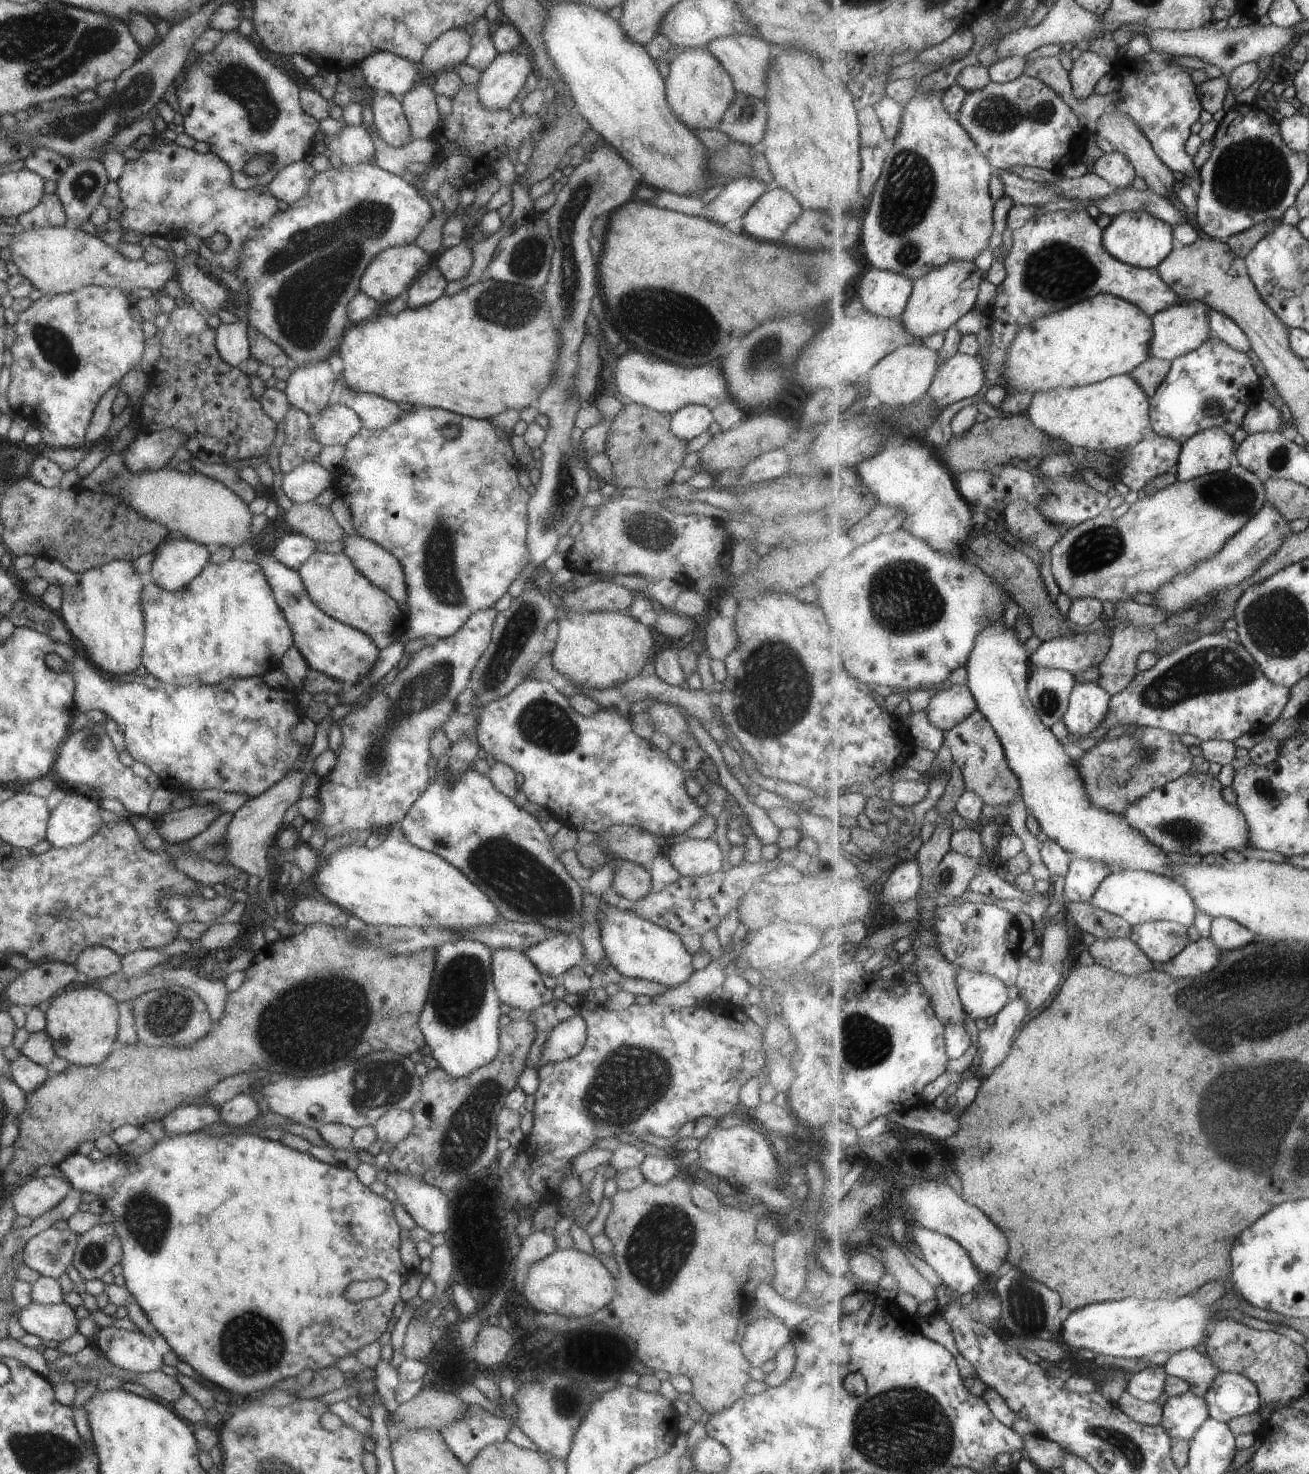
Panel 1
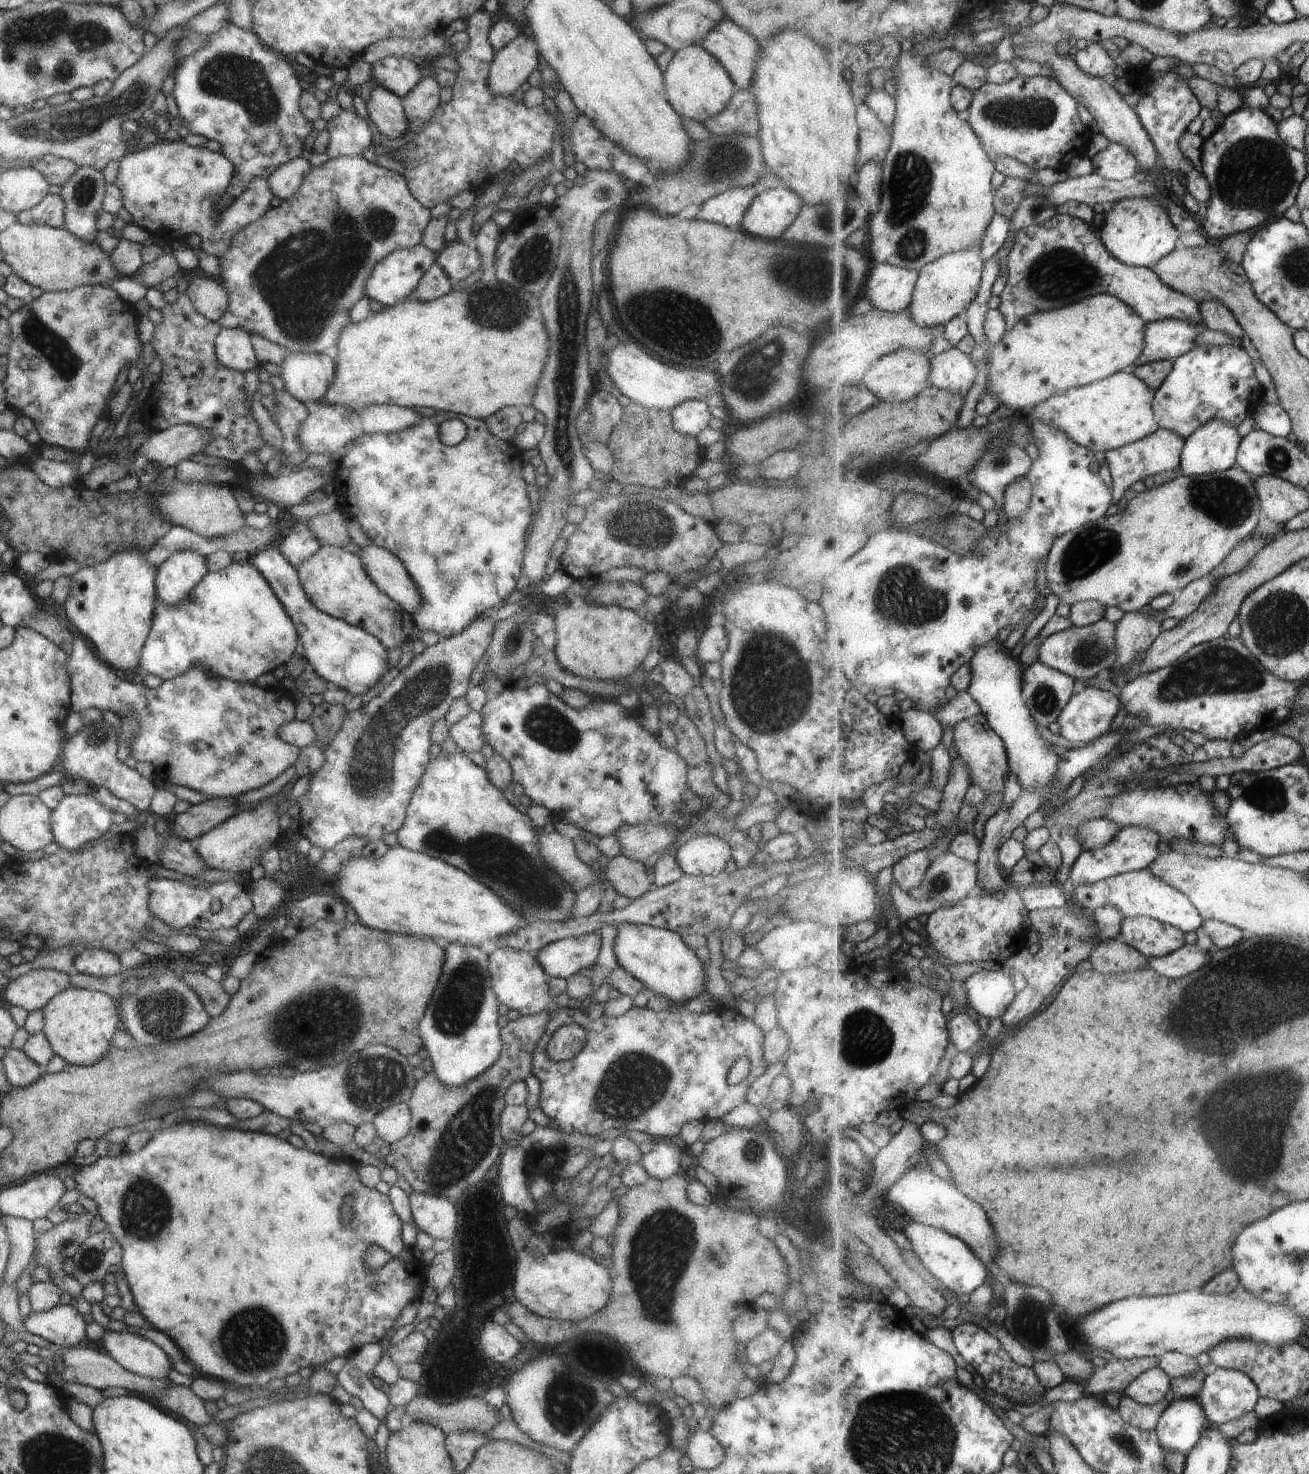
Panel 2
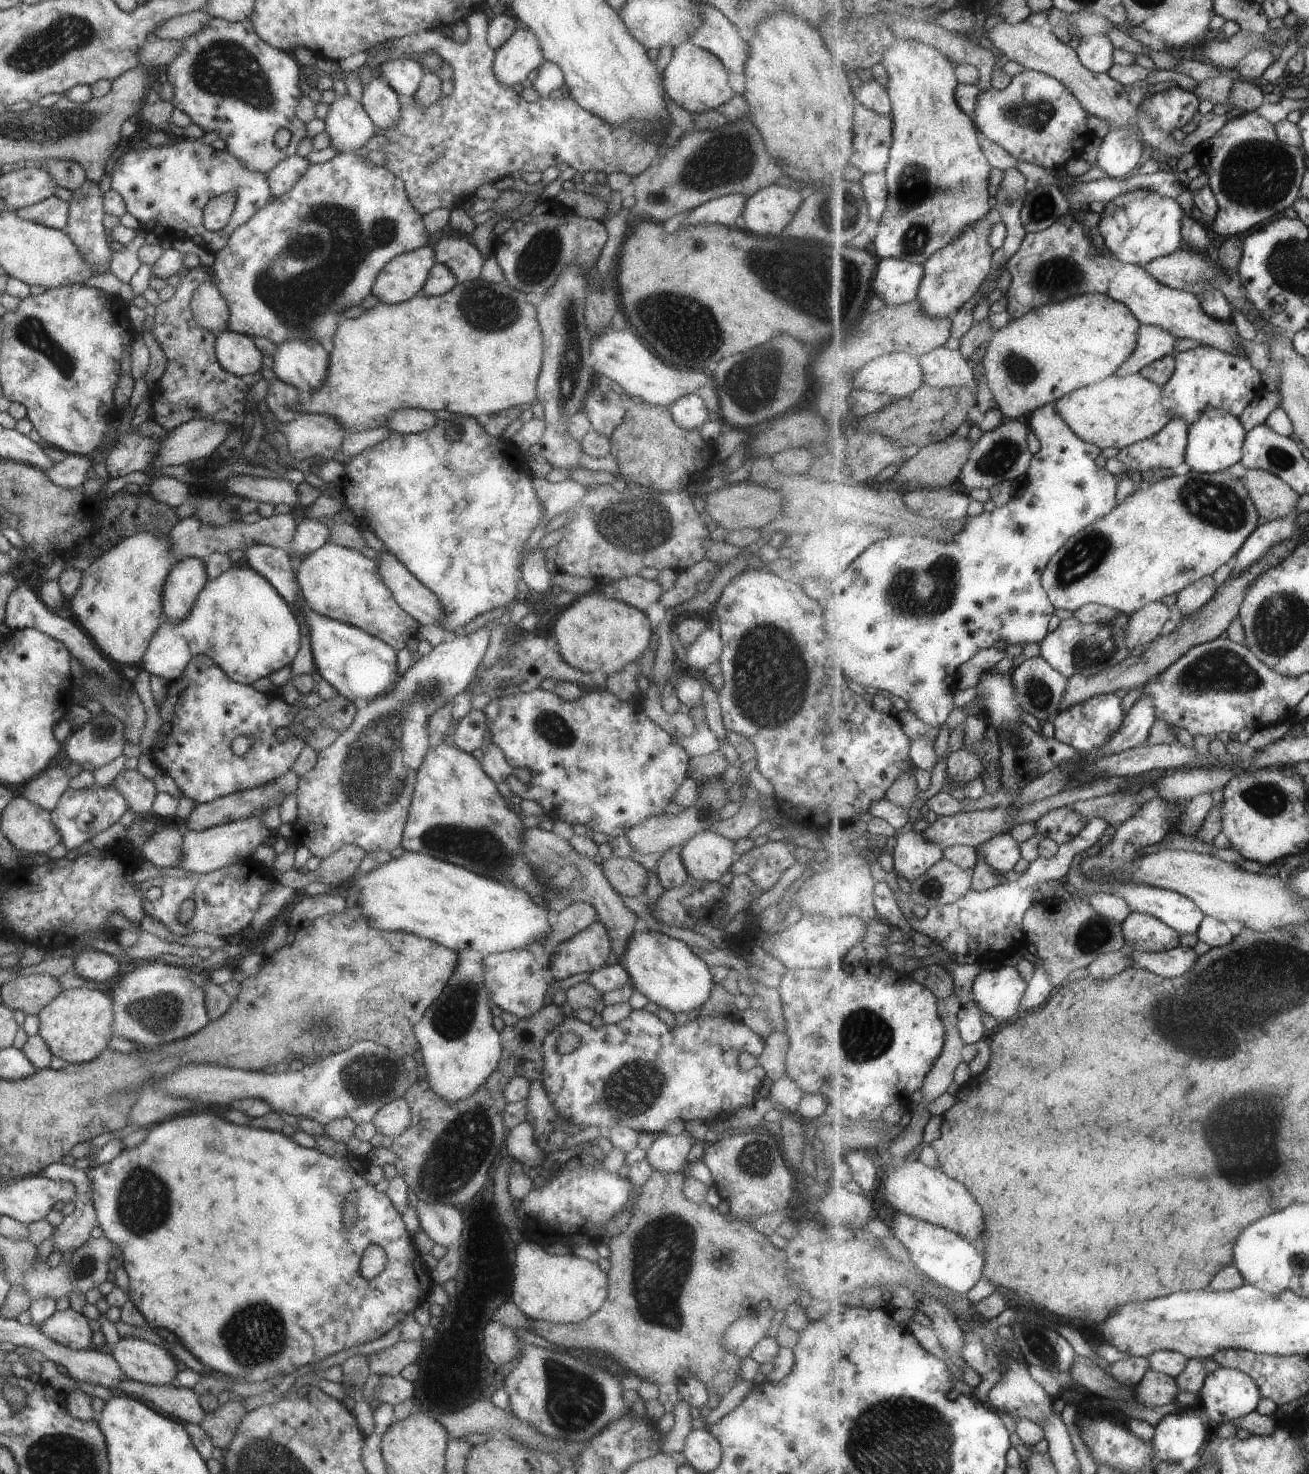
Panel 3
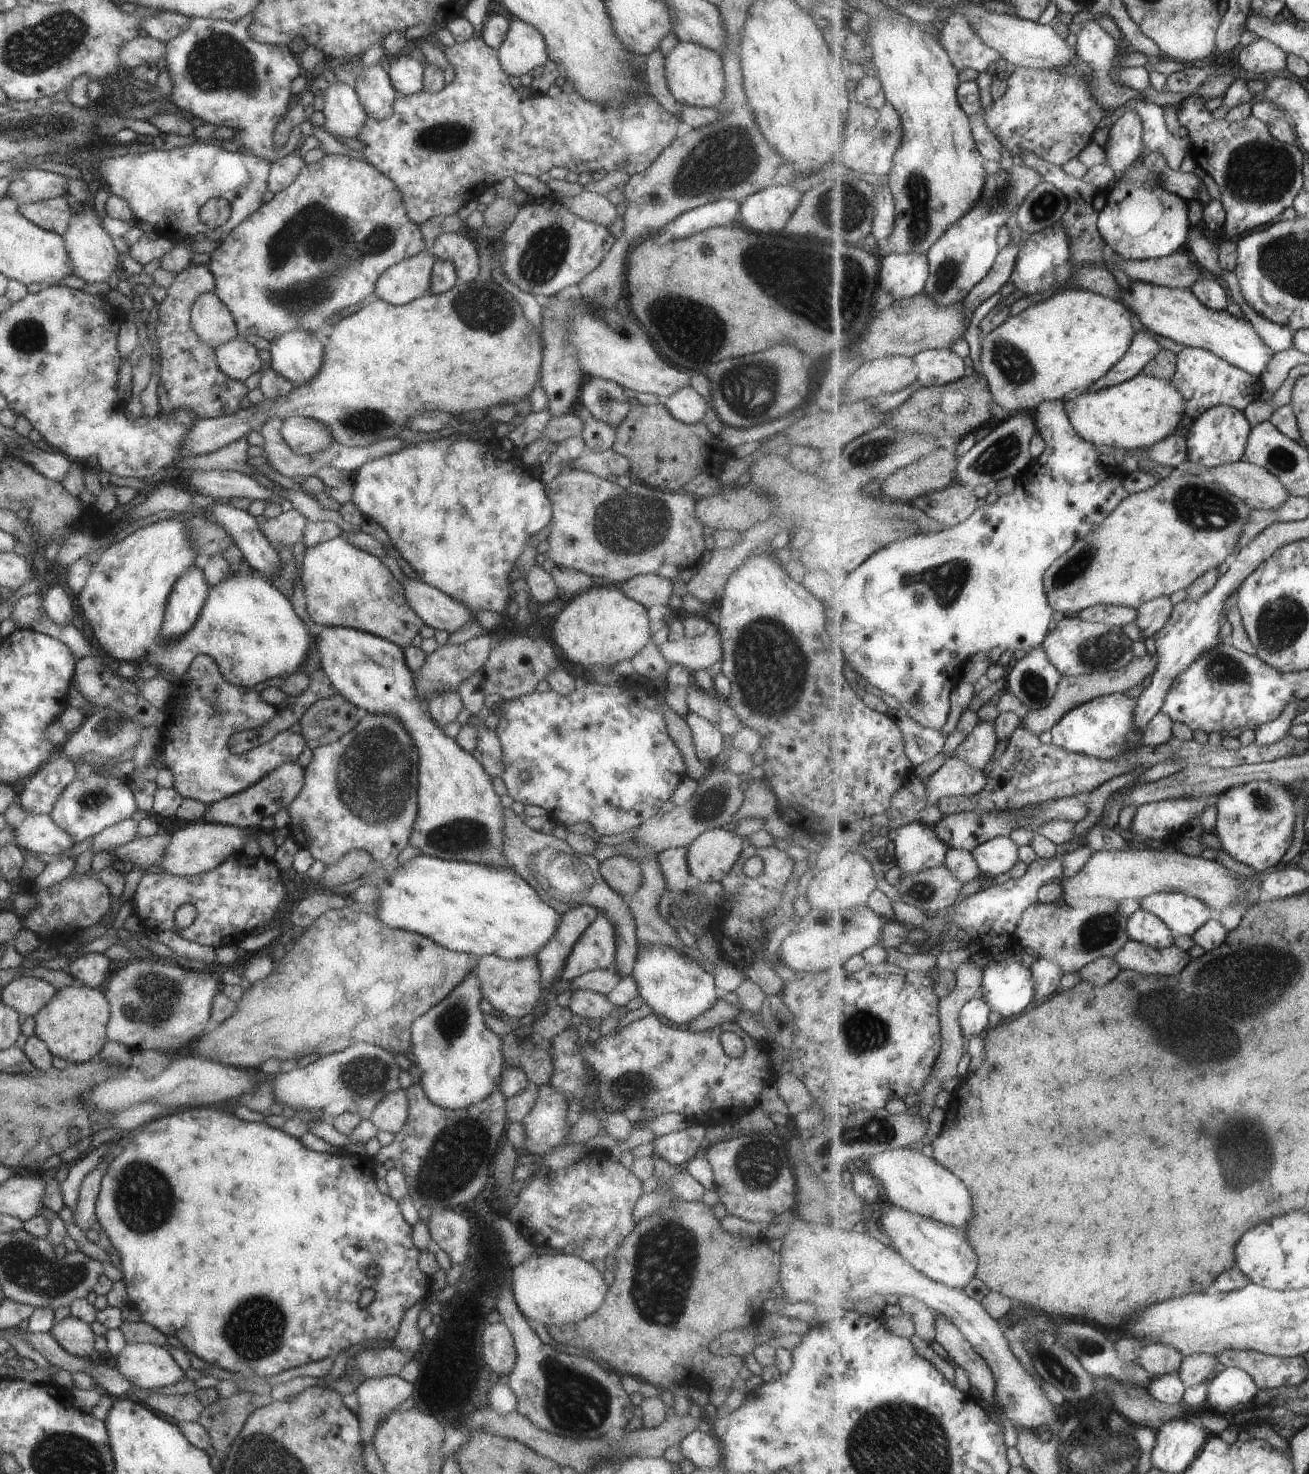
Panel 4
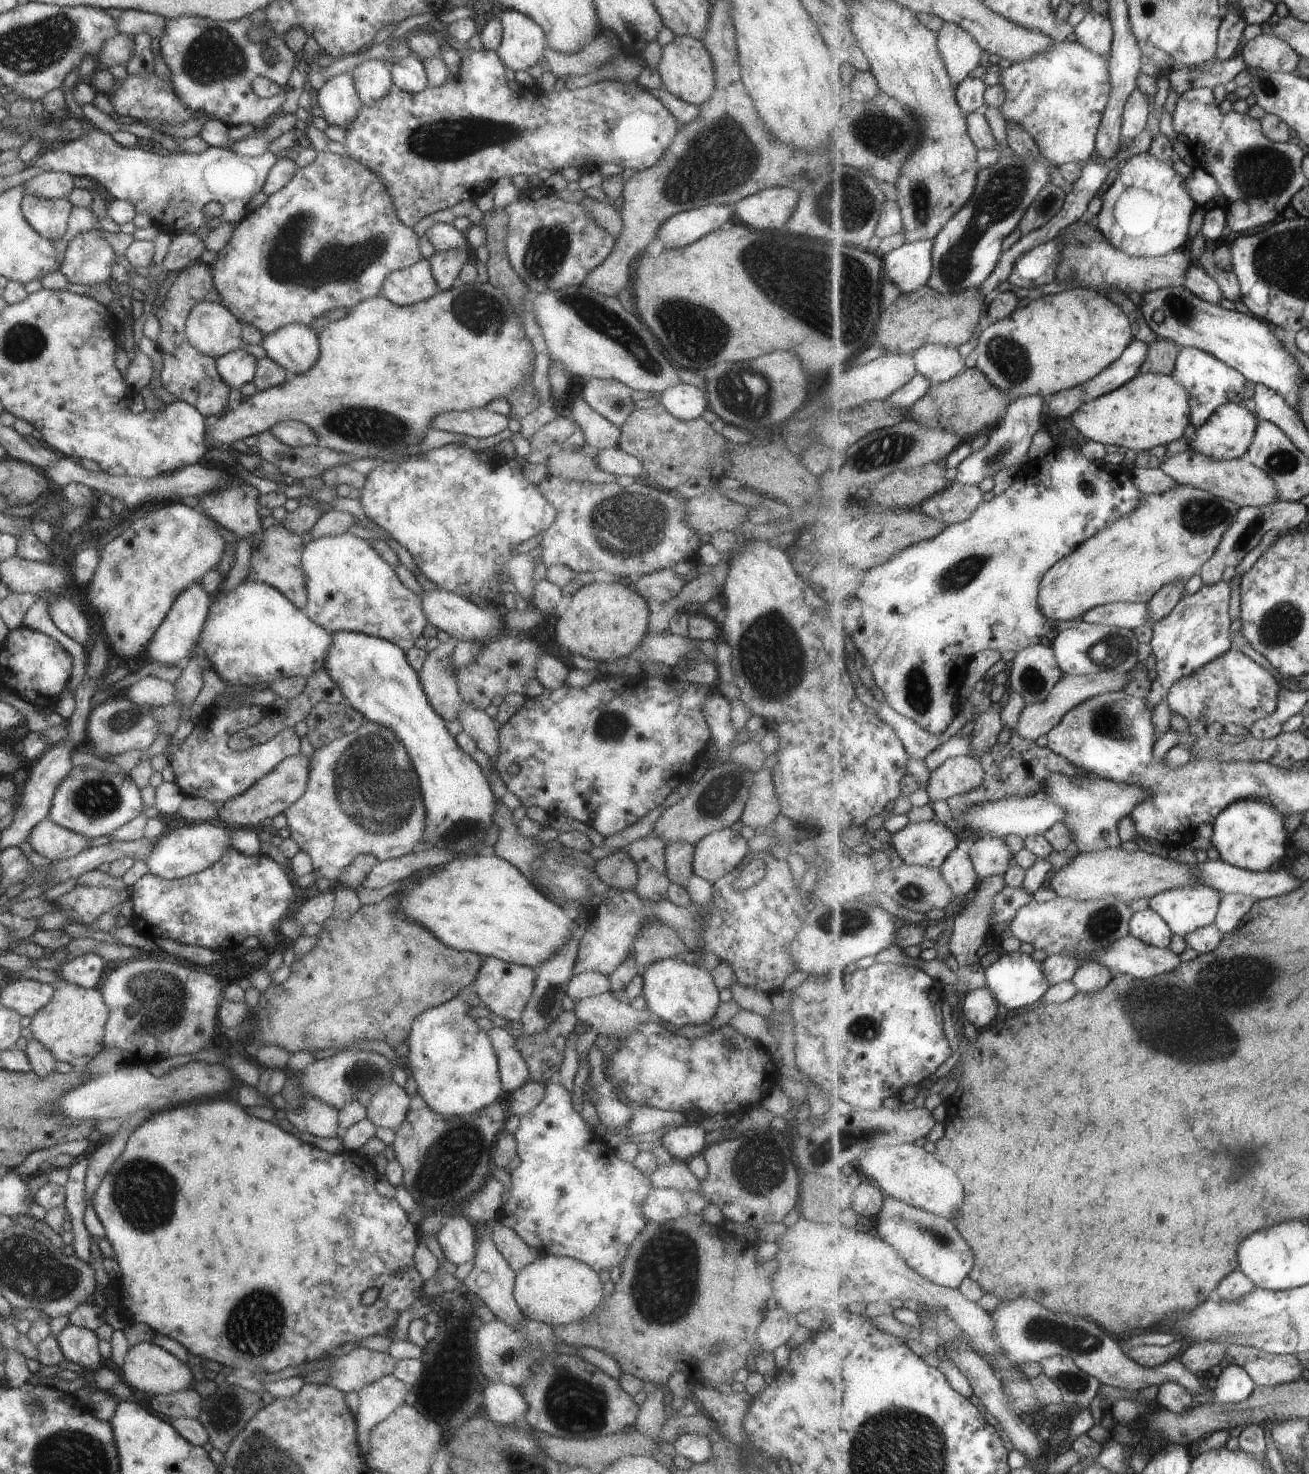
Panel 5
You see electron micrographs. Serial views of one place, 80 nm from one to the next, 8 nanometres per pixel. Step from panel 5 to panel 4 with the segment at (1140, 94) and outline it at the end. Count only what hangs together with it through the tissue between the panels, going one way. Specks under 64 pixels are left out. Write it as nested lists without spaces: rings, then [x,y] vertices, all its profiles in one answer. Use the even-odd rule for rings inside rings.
[[[1135,111],[1119,117],[1110,128],[1107,142],[1101,146],[1105,162],[1121,175],[1133,164],[1143,160],[1144,124]]]

